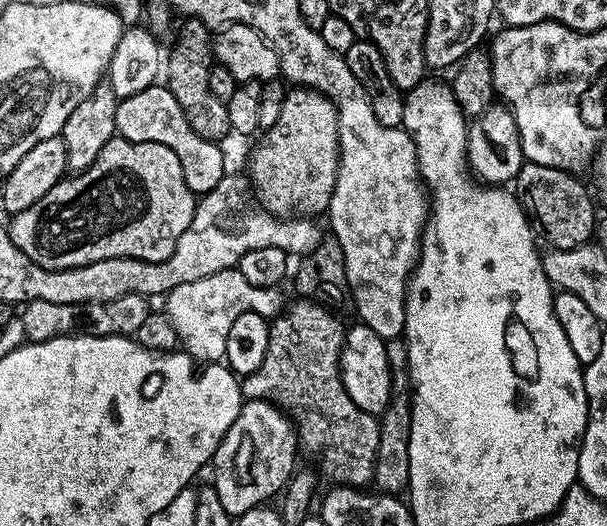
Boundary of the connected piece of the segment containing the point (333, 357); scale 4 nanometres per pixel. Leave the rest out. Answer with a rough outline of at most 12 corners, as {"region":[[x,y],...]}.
{"region":[[289,302],[243,376],[336,485],[372,483],[380,424],[342,385],[345,328]]}

